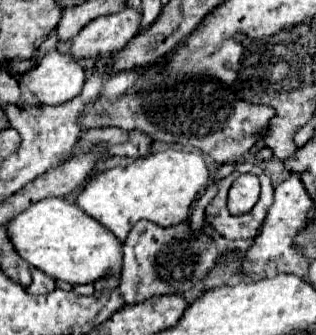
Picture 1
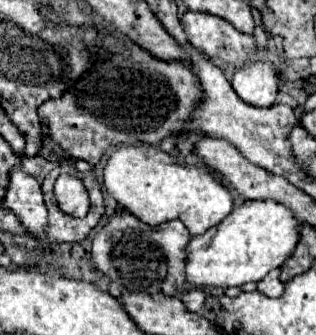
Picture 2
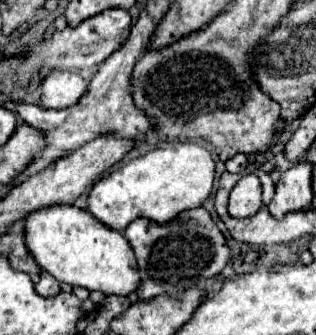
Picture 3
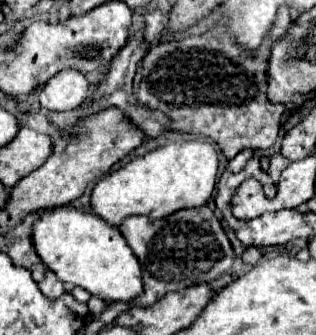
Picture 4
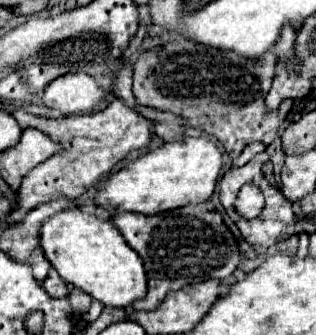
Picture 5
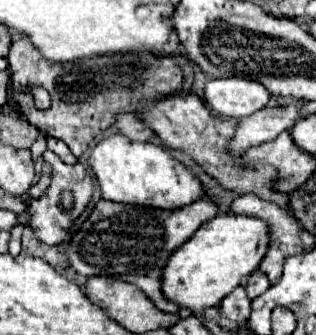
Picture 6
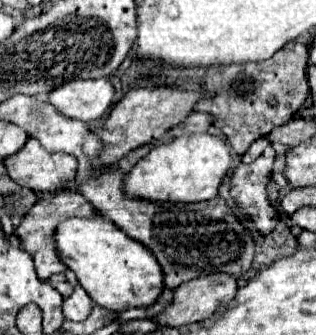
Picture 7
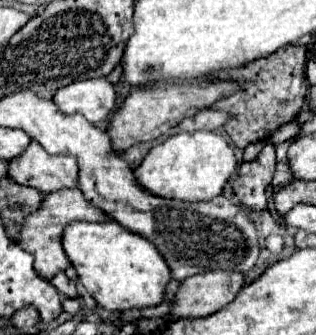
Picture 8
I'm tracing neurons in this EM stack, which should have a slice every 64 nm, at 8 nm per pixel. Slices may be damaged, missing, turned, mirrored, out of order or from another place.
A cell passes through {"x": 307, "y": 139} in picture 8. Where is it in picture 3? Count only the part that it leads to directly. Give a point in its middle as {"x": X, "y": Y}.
{"x": 295, "y": 193}

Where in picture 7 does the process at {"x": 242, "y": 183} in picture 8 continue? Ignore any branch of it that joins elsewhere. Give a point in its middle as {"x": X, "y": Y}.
{"x": 248, "y": 186}

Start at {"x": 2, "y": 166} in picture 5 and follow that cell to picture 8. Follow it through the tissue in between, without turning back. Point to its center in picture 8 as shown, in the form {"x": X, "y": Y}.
{"x": 48, "y": 174}

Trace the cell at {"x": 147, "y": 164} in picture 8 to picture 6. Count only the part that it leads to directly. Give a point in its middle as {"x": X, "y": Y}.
{"x": 129, "y": 172}

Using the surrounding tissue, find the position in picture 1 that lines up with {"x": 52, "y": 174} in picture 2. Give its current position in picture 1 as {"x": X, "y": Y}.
{"x": 263, "y": 174}

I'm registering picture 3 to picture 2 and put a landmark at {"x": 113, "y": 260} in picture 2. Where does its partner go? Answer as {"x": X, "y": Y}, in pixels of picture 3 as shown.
{"x": 202, "y": 260}

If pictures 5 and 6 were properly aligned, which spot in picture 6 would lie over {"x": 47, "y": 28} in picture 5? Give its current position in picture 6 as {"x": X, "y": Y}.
{"x": 268, "y": 28}

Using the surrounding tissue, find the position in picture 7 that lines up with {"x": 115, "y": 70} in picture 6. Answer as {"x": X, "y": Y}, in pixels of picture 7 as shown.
{"x": 200, "y": 70}

